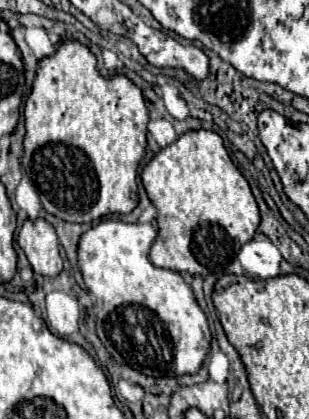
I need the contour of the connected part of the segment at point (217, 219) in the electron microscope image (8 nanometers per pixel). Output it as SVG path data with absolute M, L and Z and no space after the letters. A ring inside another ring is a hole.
M198 129L180 135L172 145L160 149L152 161L148 161L140 173L144 189L158 211L158 237L150 247L150 261L156 267L172 269L172 271L188 271L190 275L206 275L210 271L222 271L240 247L252 239L254 231L260 223L258 205L250 191L248 181L232 163L228 151L224 149L222 137L214 131Z

